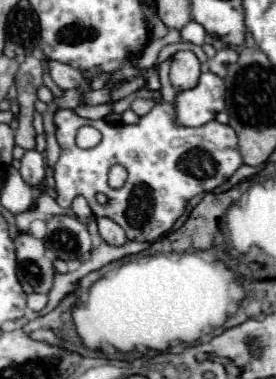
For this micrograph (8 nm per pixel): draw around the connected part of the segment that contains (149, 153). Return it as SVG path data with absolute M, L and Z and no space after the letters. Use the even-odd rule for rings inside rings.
M156 104L148 114L140 116L140 120L136 124L110 124L104 120L88 120L78 116L74 110L68 108L58 108L54 112L54 128L56 128L56 140L60 144L60 158L56 162L56 202L62 208L70 208L74 196L84 196L94 212L96 218L106 216L110 220L114 220L118 226L124 228L128 240L138 240L144 242L150 236L154 236L154 232L168 232L174 222L182 216L186 204L190 198L210 192L216 186L220 186L224 180L228 180L240 166L242 166L242 156L238 152L238 144L236 144L236 132L228 126L228 124L220 124L216 120L200 126L200 128L184 128L184 126L176 126L174 122L174 110L172 104ZM80 126L94 126L102 132L102 140L98 146L90 148L90 150L82 150L76 146L76 132ZM112 164L122 164L128 170L128 180L120 190L112 190L108 186L108 170ZM102 192L108 202L100 204L96 200L96 194Z

